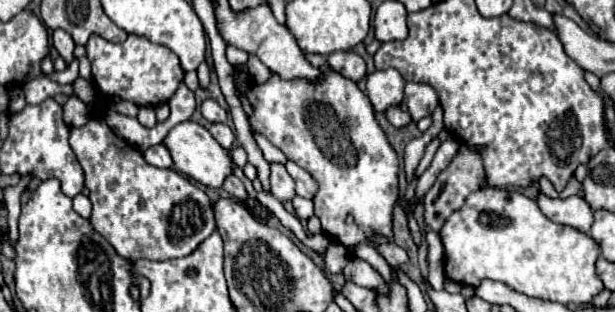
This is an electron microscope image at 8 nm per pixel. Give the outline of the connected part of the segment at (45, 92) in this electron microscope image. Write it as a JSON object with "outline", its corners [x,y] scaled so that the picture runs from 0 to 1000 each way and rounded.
{"outline":[[[65,240],[55,260],[46,260],[39,272],[39,304],[42,304],[46,337],[62,337],[72,317],[88,311],[91,298],[101,298],[101,304],[114,311],[114,304],[120,304],[120,285],[117,285],[117,272],[98,272],[98,266],[78,253],[72,240]]]}

